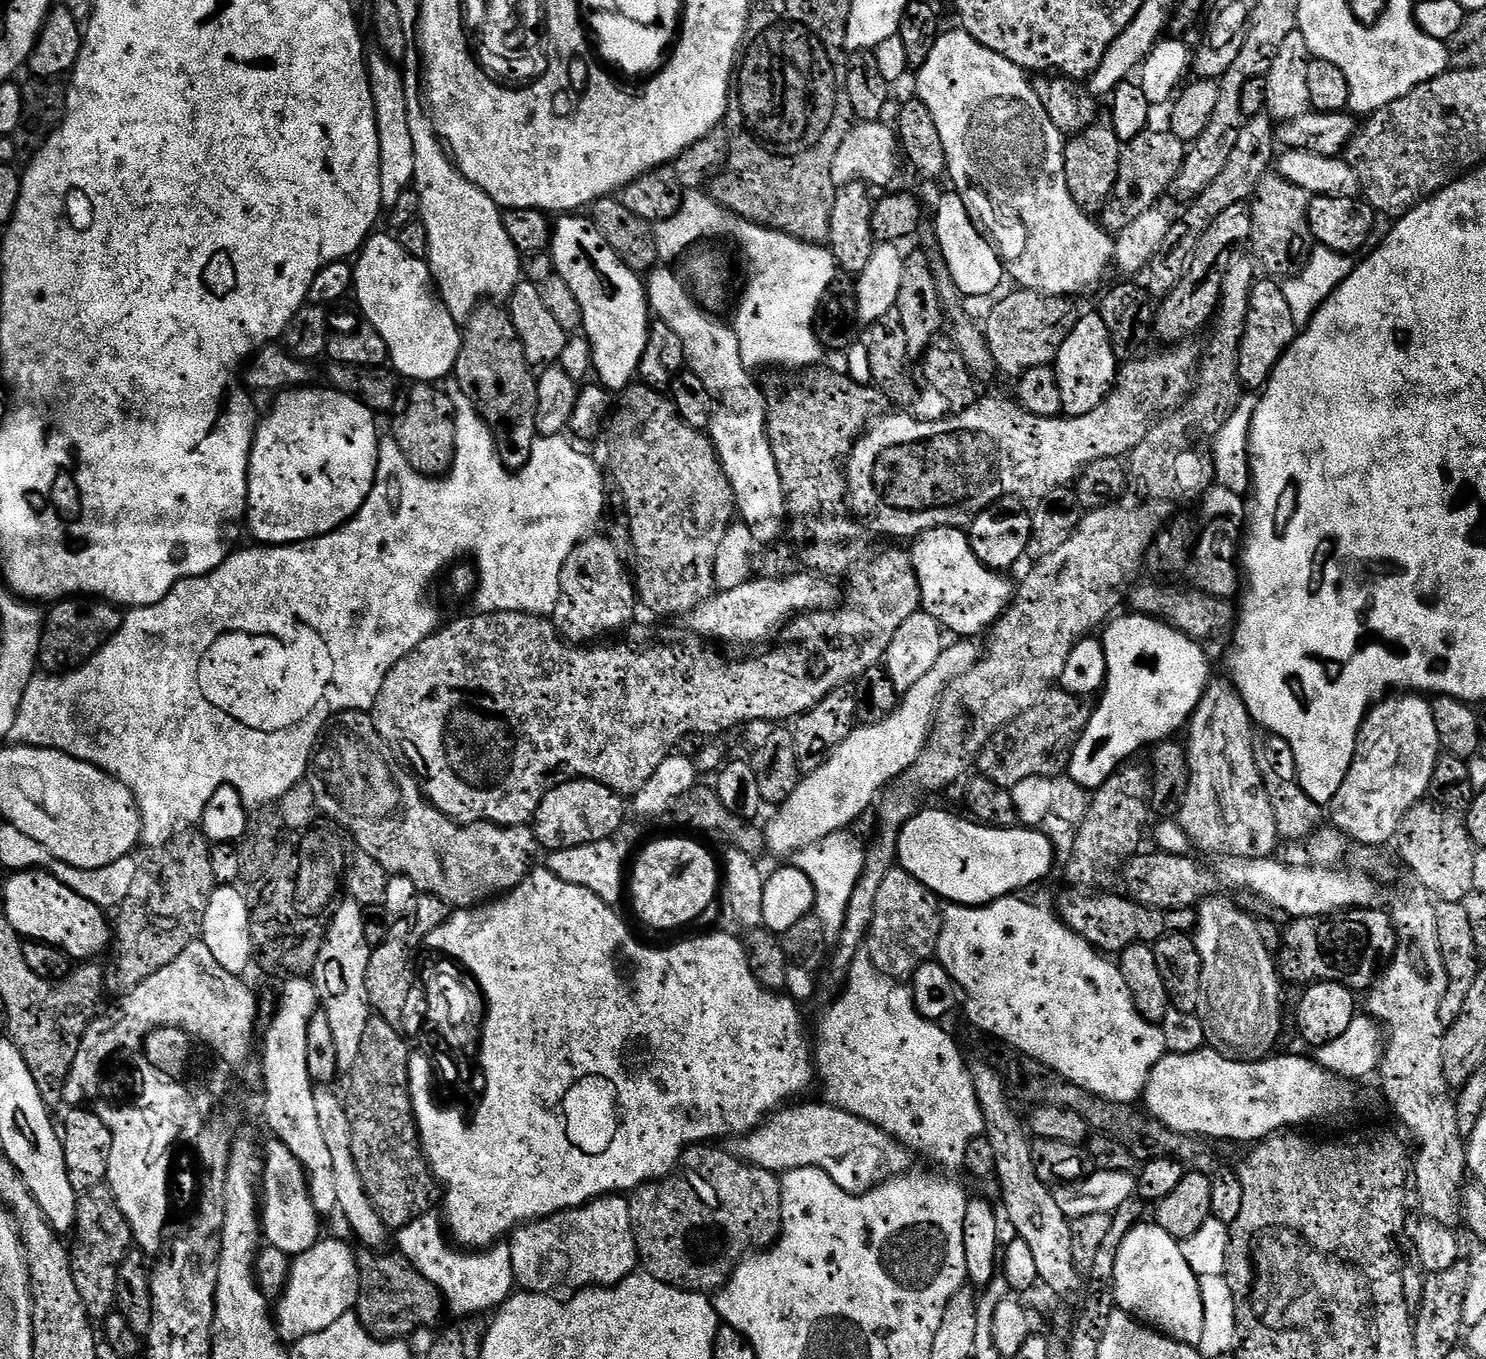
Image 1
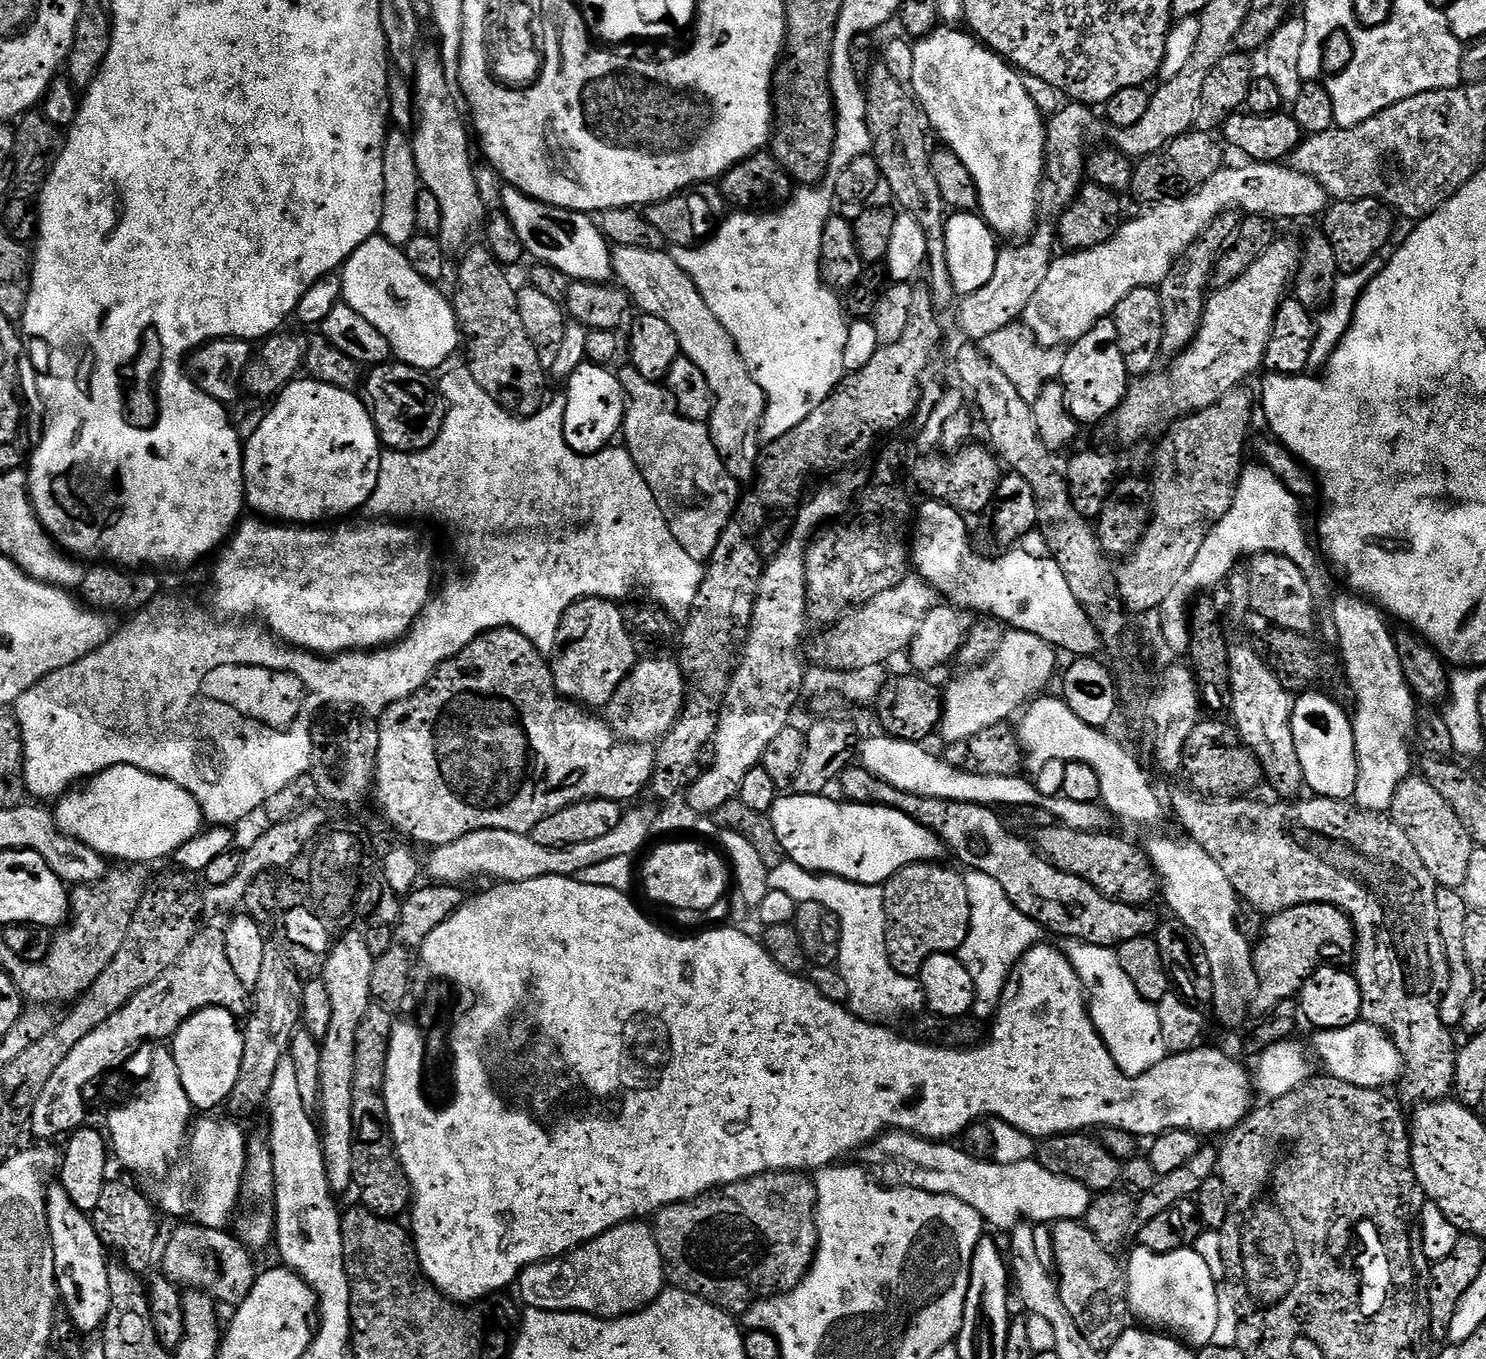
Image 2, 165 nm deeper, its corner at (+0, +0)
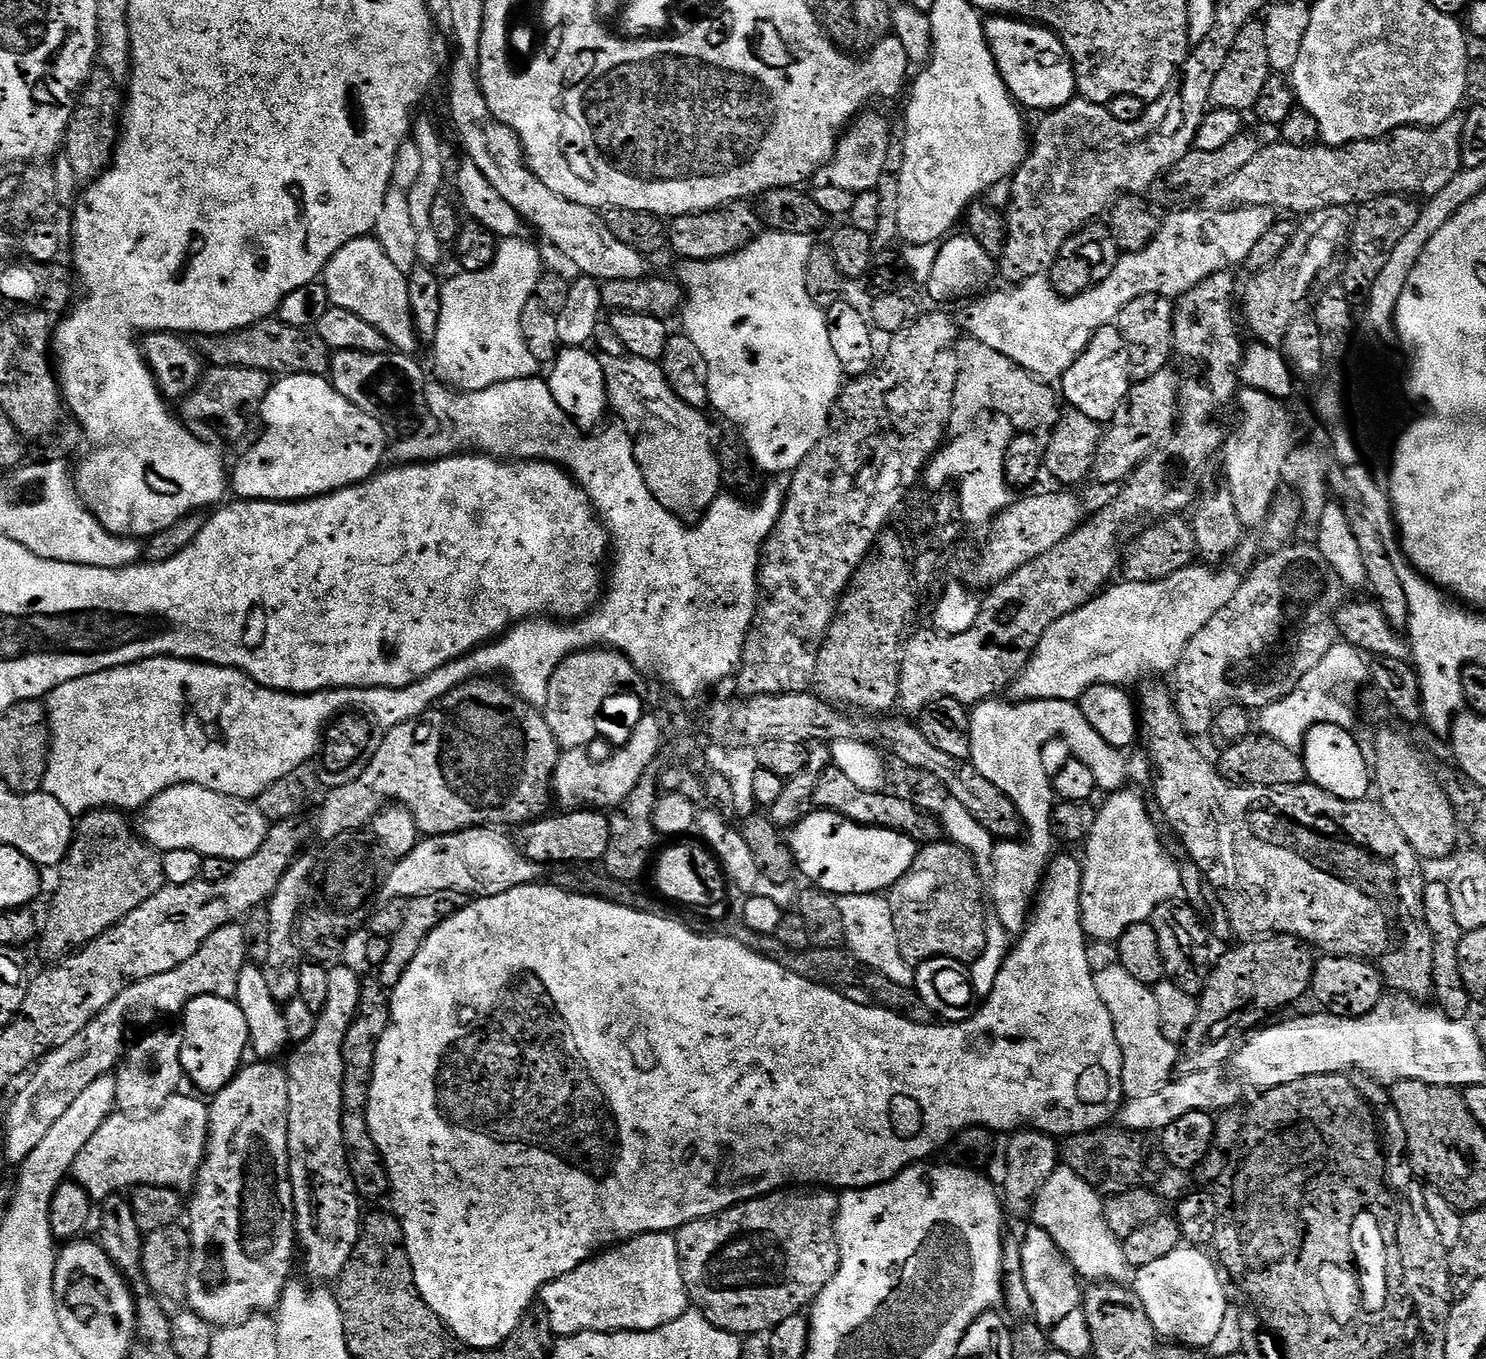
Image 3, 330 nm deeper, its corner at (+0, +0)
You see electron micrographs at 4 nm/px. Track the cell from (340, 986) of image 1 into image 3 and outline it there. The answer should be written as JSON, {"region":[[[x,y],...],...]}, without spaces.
{"region":[[[344,962],[328,968],[330,987],[326,997],[326,1006],[318,1013],[314,1034],[310,1038],[299,1041],[291,1049],[286,1071],[288,1074],[288,1169],[292,1179],[292,1193],[296,1207],[296,1234],[298,1248],[304,1252],[304,1268],[316,1282],[336,1282],[344,1272],[346,1262],[350,1262],[350,1254],[354,1254],[354,1246],[360,1237],[362,1223],[362,1197],[357,1192],[350,1166],[346,1158],[346,1150],[342,1142],[342,1046],[346,1042],[346,1030],[356,1021],[360,1005],[360,986],[362,976]]]}

